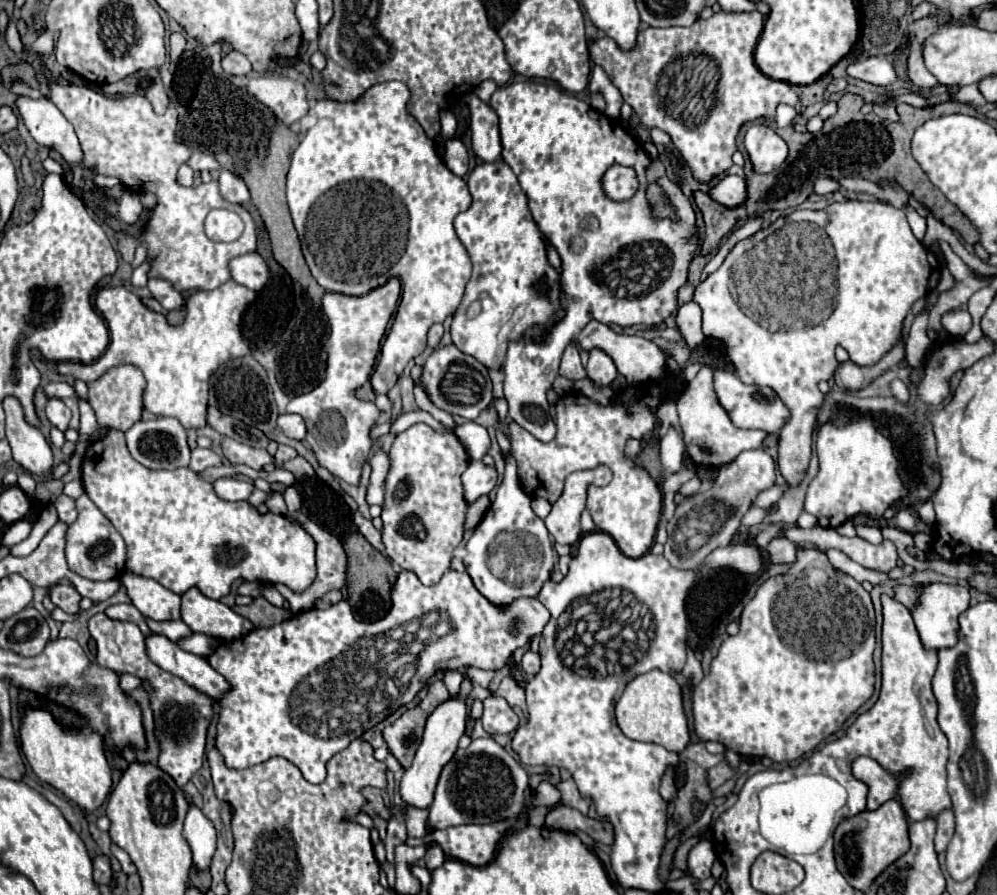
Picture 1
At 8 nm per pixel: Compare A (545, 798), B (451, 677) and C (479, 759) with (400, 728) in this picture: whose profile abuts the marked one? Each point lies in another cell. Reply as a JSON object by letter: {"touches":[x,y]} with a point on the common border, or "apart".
{"A":"apart","B":{"touches":[446,688]},"C":"apart"}

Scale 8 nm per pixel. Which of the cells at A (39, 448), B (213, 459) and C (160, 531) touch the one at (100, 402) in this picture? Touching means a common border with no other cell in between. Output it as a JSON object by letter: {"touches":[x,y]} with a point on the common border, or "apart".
{"A":"apart","B":"apart","C":{"touches":[111,429]}}

